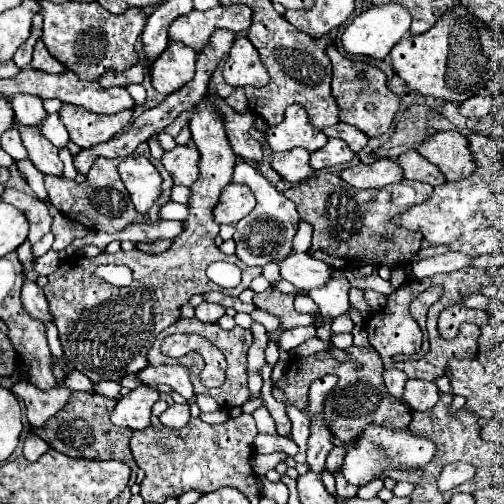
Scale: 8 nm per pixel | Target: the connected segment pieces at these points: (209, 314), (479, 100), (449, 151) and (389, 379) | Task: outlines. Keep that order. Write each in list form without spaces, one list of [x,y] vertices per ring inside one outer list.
[[[202,302],[196,308],[196,318],[202,322],[218,322],[224,316],[224,308],[218,304],[210,304],[210,302]]]
[[[490,94],[472,96],[466,102],[462,102],[458,110],[466,118],[482,118],[482,116],[488,116],[492,112],[492,106],[498,106],[498,104],[500,104],[500,98],[492,98]]]
[[[436,132],[416,150],[428,162],[438,166],[448,182],[468,178],[476,168],[466,136],[460,132]]]
[[[384,370],[382,380],[384,380],[384,386],[388,388],[388,392],[392,396],[396,396],[398,400],[402,400],[402,390],[404,390],[404,382],[406,382],[406,374],[402,370]]]

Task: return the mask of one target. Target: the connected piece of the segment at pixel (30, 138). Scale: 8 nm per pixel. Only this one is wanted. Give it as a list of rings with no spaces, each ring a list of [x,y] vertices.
[[[20,126],[20,136],[22,144],[28,150],[28,158],[38,172],[52,176],[64,174],[64,164],[58,156],[58,148],[50,140],[46,140],[34,126]]]

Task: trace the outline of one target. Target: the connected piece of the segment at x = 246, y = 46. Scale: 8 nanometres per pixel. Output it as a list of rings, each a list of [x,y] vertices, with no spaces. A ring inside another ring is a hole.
[[[246,36],[234,40],[226,64],[222,68],[222,76],[230,86],[256,86],[262,88],[268,84],[268,72],[260,62],[260,56],[252,42]]]

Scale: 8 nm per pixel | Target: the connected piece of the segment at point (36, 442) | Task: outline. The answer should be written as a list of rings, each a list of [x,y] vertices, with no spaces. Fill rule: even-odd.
[[[32,432],[24,440],[24,458],[28,462],[36,462],[46,450],[48,450],[48,444],[42,438],[38,438],[36,434],[32,434]]]

